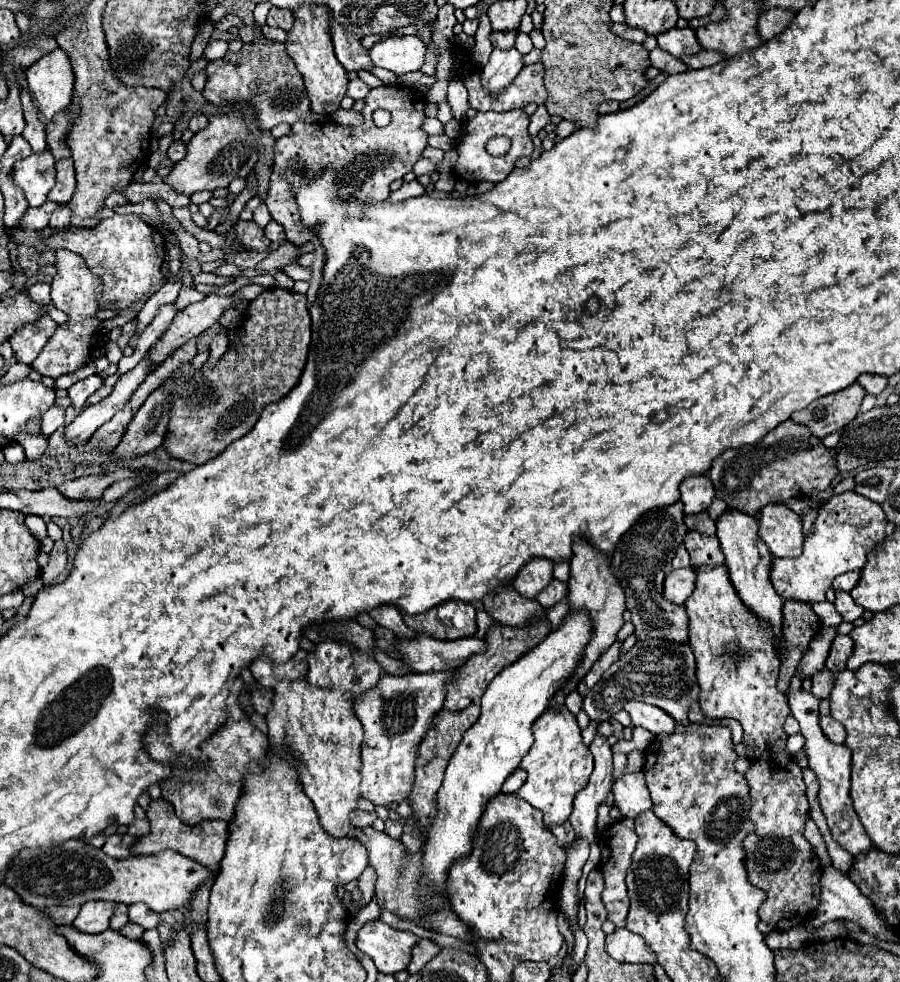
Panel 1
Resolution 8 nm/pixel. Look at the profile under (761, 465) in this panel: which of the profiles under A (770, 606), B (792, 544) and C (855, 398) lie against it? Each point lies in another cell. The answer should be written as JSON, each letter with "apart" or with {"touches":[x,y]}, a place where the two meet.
{"A":{"touches":[743,512]},"B":{"touches":[769,503]},"C":{"touches":[807,427]}}

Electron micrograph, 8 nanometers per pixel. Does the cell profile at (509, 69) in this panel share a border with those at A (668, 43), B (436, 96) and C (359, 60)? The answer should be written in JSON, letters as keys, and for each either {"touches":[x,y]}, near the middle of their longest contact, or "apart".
{"A":"apart","B":"apart","C":"apart"}

